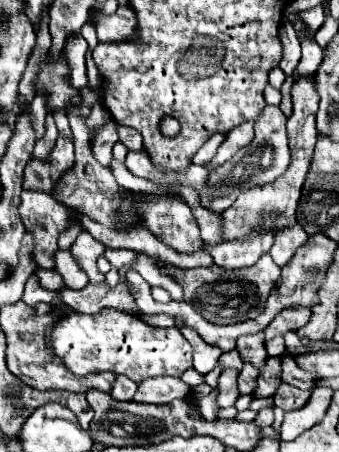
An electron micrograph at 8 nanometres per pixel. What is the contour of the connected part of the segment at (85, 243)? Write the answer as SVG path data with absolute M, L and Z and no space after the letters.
M87 231L81 232L75 242L71 245L70 251L76 264L88 274L90 282L100 282L100 272L96 268L96 258L104 252L102 244L94 240Z

